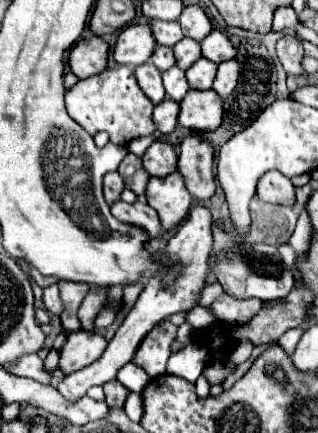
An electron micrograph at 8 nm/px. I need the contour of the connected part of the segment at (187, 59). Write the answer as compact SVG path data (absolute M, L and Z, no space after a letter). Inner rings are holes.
M184 37L182 41L178 41L178 43L174 45L174 55L176 55L176 65L178 65L182 71L186 71L192 63L196 63L198 57L202 57L202 55L200 55L200 43L194 41L194 39Z

